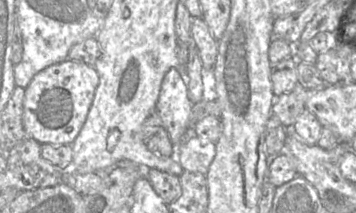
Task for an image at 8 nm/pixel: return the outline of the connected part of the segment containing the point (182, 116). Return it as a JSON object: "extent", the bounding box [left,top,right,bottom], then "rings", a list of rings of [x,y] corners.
{"extent":[156,68,193,146],"rings":[[[170,68],[162,80],[156,112],[173,146],[179,146],[188,135],[192,135],[192,108],[193,104],[189,100],[187,86],[181,75],[176,68]]]}

